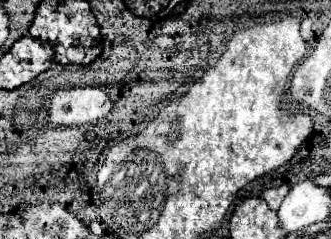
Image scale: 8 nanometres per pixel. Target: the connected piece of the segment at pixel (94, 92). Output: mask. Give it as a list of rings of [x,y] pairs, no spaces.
[[[96,86],[58,90],[52,96],[48,120],[58,126],[80,126],[90,120],[106,118],[114,108],[114,100]]]

